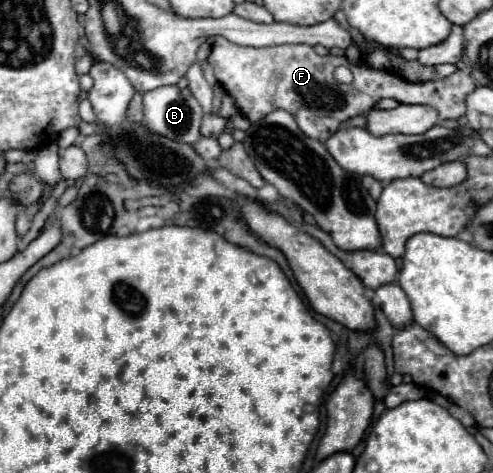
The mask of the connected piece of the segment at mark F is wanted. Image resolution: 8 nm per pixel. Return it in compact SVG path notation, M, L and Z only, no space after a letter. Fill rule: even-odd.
M215 37L209 59L217 81L233 97L239 111L257 123L263 115L285 109L291 113L299 129L321 143L327 141L347 119L367 113L379 99L395 99L399 103L421 103L431 105L439 111L441 119L461 119L465 115L465 97L475 91L475 83L467 69L459 69L453 75L439 81L411 83L391 71L373 71L349 63L347 57L327 55L321 57L311 45L275 45L275 47L243 47L227 41L225 37ZM337 65L347 65L355 81L351 85L339 85L333 77Z

